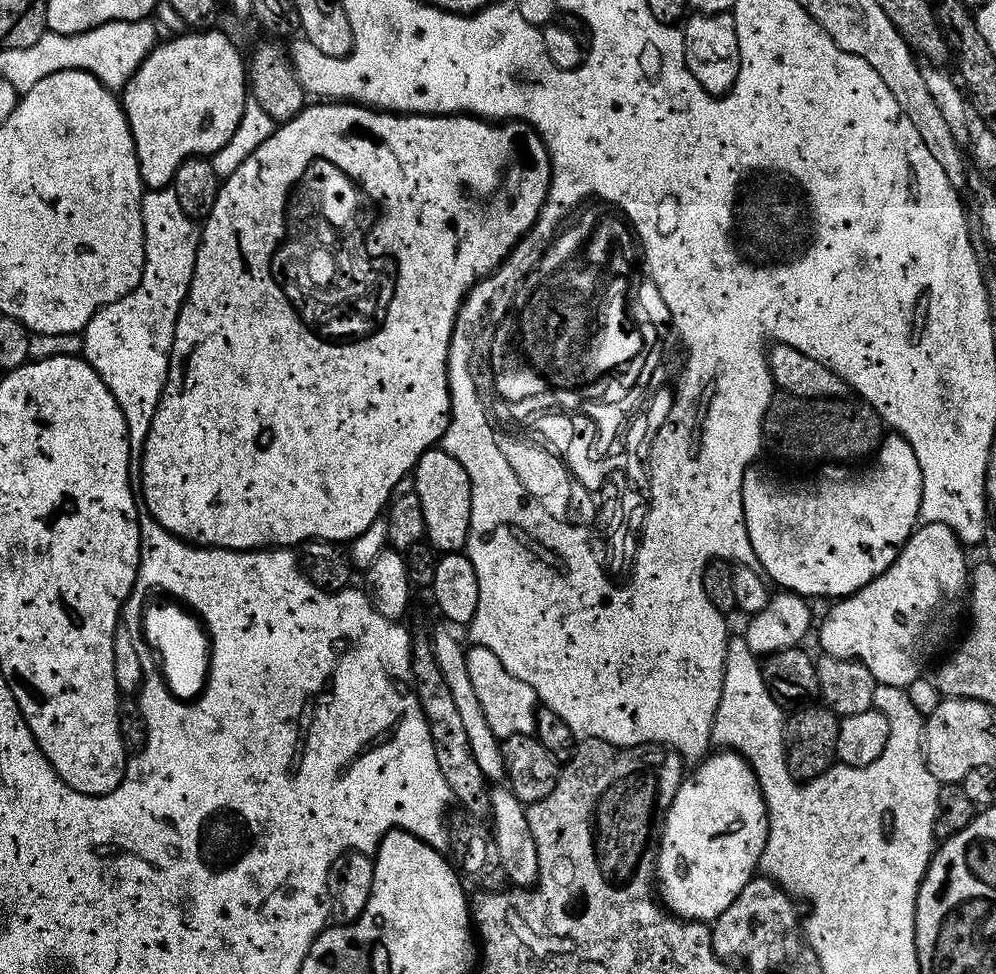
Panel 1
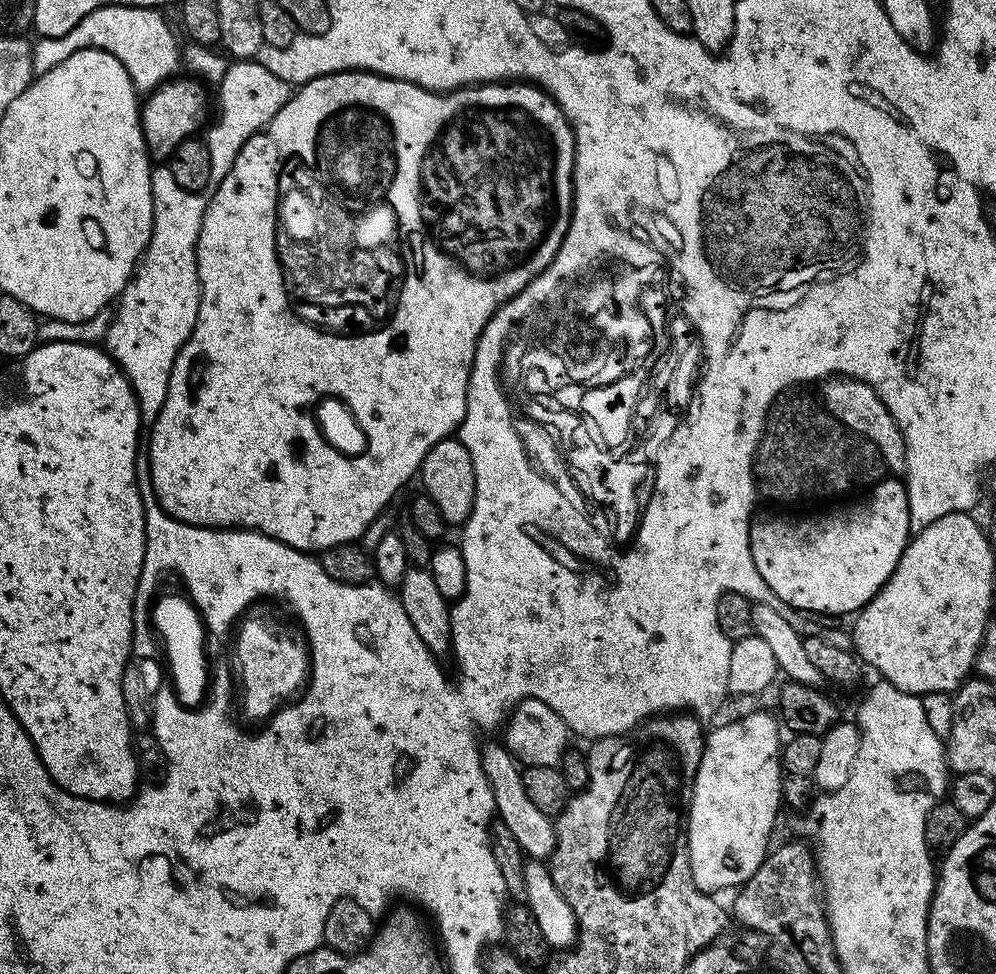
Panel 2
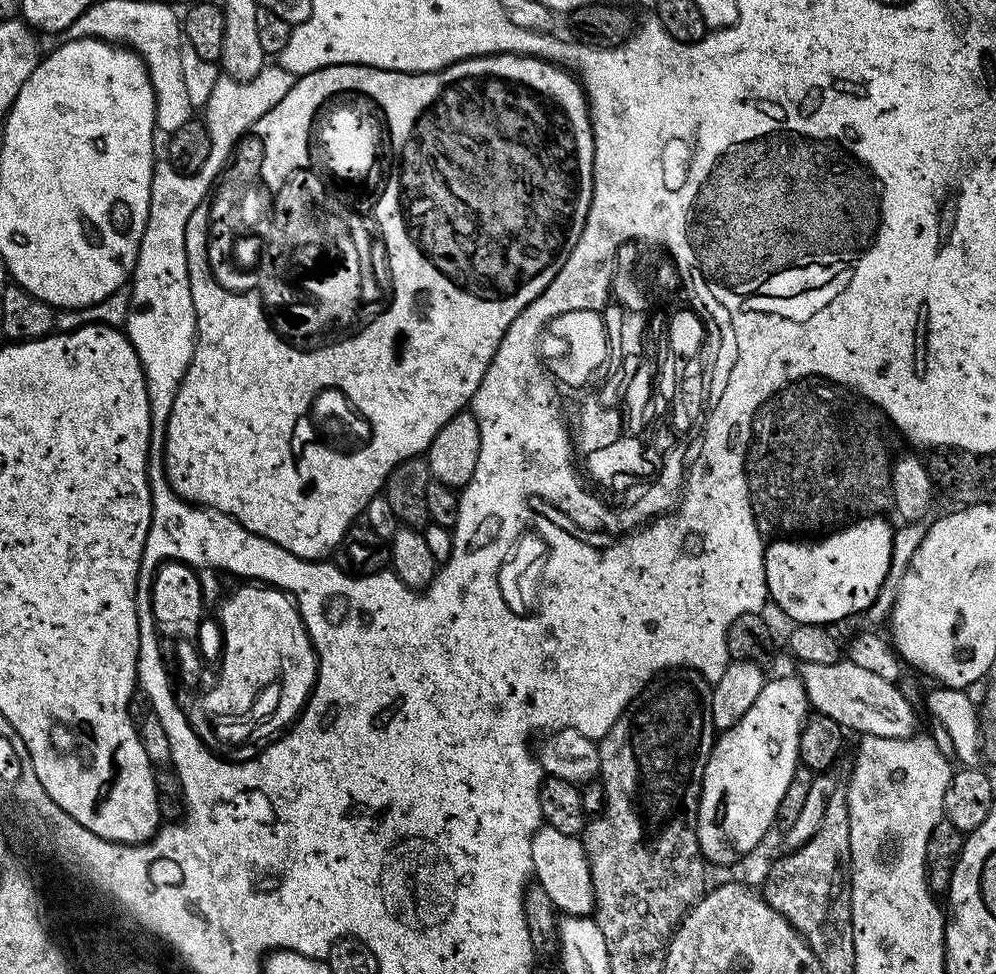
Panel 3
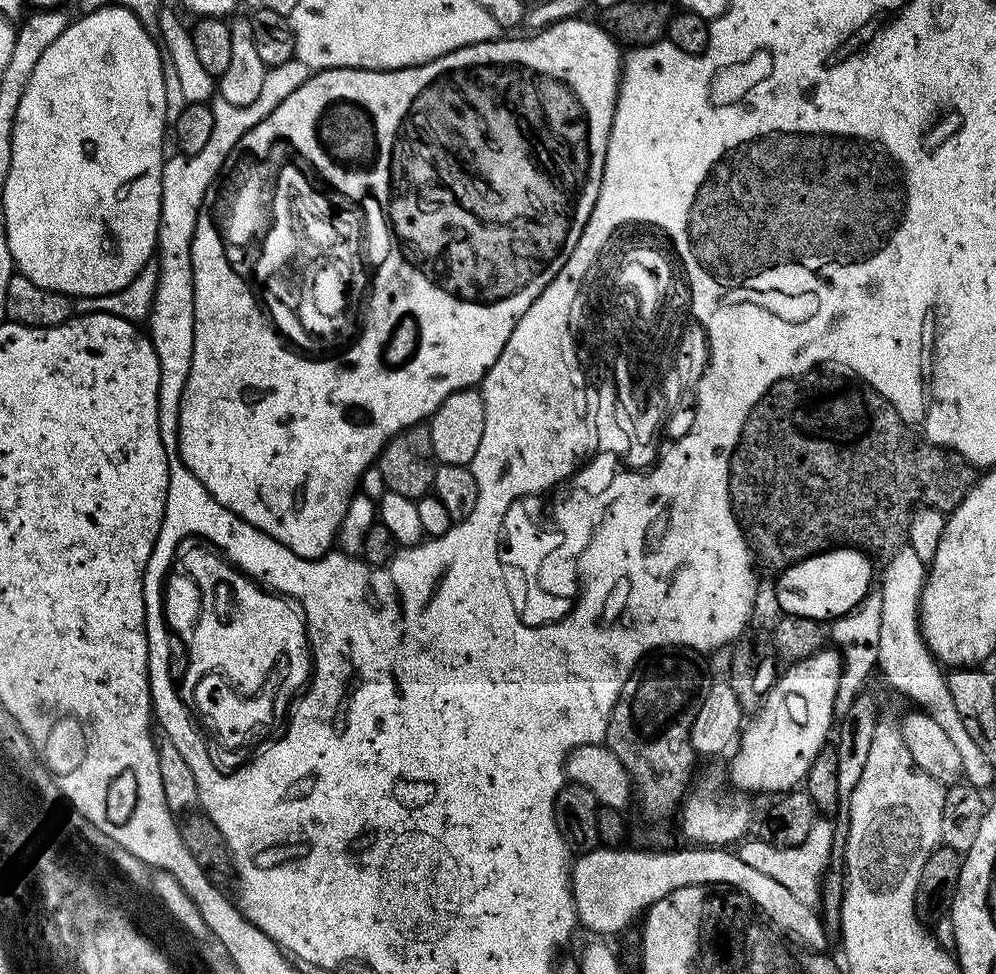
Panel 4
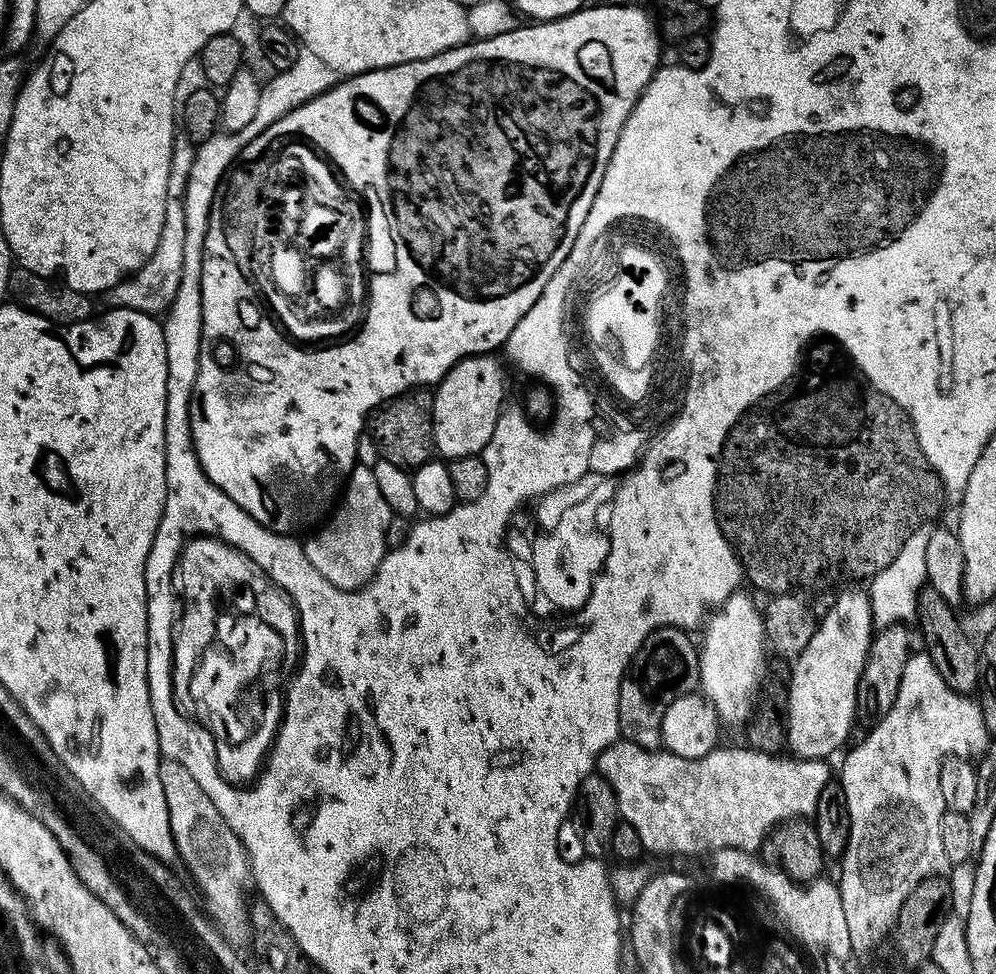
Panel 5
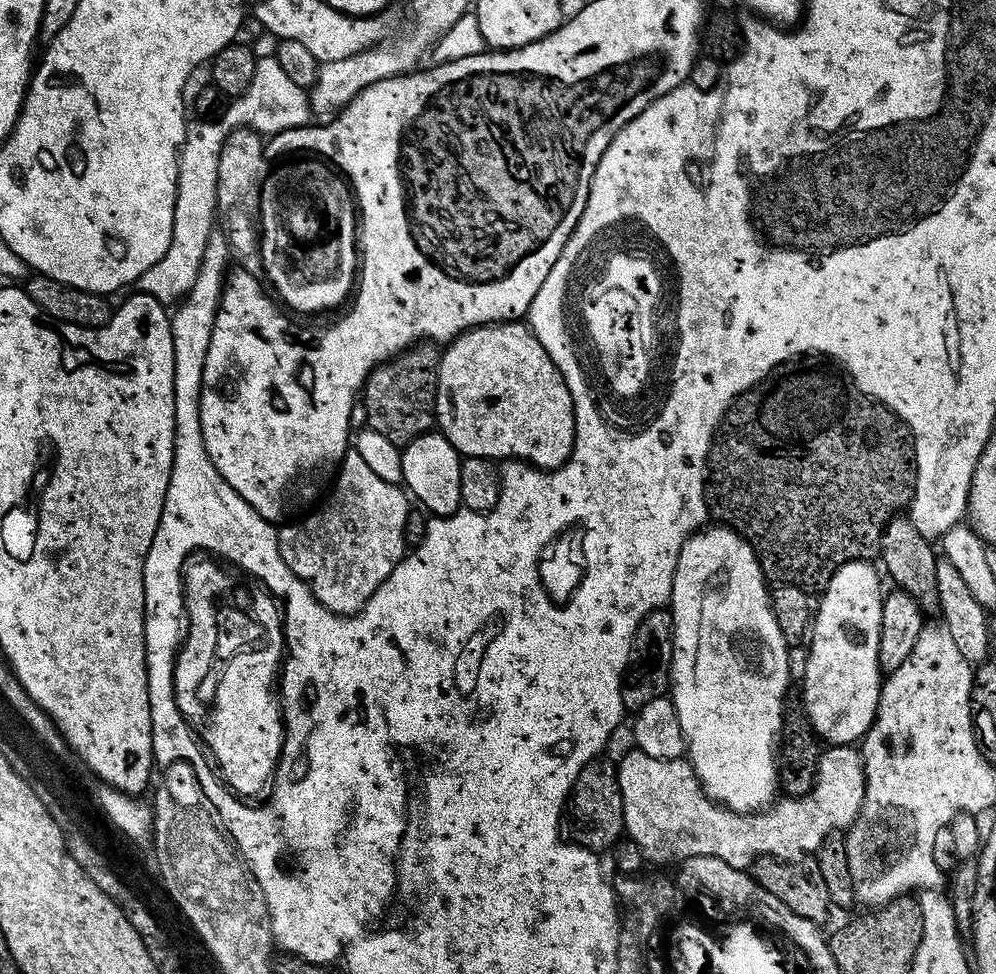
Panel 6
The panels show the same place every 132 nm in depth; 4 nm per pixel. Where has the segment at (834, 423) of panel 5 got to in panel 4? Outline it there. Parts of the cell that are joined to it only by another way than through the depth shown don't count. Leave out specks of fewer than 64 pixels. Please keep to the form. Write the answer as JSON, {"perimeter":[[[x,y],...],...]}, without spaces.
{"perimeter":[[[813,370],[804,373],[803,376],[794,376],[794,400],[796,406],[790,406],[790,414],[782,416],[782,420],[774,420],[778,416],[760,414],[766,408],[753,405],[750,414],[744,418],[744,425],[740,437],[736,439],[736,449],[728,461],[728,488],[729,497],[732,500],[732,512],[743,530],[744,536],[748,539],[748,547],[754,557],[755,563],[761,569],[769,568],[772,574],[779,574],[789,564],[796,564],[808,556],[817,556],[829,548],[847,546],[859,548],[865,554],[872,552],[891,553],[902,544],[908,535],[908,524],[911,521],[912,513],[921,506],[936,508],[945,514],[951,513],[952,509],[964,501],[966,494],[972,489],[972,485],[978,479],[978,472],[973,465],[969,464],[964,457],[959,456],[950,448],[942,448],[938,444],[931,444],[921,436],[918,440],[912,440],[916,434],[907,424],[904,417],[898,414],[898,410],[886,398],[872,391],[872,387],[865,384],[859,378],[844,376],[827,376],[824,370]]]}

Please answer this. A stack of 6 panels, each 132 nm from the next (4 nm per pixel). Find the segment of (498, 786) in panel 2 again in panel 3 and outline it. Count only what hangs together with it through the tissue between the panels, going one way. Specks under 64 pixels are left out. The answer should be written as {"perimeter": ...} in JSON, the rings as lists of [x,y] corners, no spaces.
{"perimeter":[[[541,826],[532,836],[530,854],[535,883],[540,884],[542,890],[546,890],[546,894],[550,894],[550,902],[555,905],[559,913],[589,917],[595,911],[596,899],[592,875],[588,865],[588,855],[580,836],[562,834],[562,830]]]}

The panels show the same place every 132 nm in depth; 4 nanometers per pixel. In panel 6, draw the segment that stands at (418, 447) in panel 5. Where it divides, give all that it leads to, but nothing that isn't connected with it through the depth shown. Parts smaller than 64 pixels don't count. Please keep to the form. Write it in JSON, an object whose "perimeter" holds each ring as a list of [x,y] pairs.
{"perimeter":[[[420,342],[391,360],[373,368],[362,389],[368,415],[367,427],[386,434],[390,442],[409,444],[424,432],[433,431],[436,422],[436,375],[440,369],[441,349],[432,342]]]}

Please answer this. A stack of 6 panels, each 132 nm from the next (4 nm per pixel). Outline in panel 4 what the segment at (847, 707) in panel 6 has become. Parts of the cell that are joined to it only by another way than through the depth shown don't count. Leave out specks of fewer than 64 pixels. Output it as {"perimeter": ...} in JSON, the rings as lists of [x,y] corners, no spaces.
{"perimeter":[[[832,646],[825,647],[810,658],[783,670],[784,677],[781,680],[779,677],[767,689],[755,713],[757,716],[747,721],[731,753],[730,784],[733,789],[736,787],[744,792],[775,794],[791,792],[799,785],[796,784],[799,780],[801,783],[807,777],[810,762],[814,762],[816,755],[829,743],[834,728],[832,711],[835,692],[841,674],[839,651]]]}

